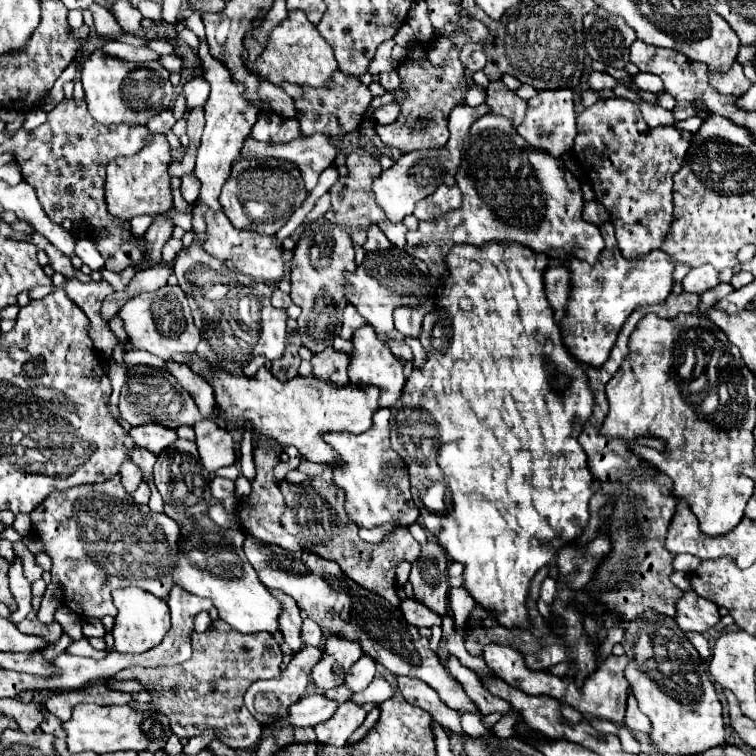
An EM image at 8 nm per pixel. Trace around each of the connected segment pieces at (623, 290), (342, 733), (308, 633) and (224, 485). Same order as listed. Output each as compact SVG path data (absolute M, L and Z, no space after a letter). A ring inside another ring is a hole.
M605 248L597 264L571 258L567 262L571 270L573 292L567 304L567 314L561 320L561 332L569 352L583 364L601 366L617 340L627 316L643 304L663 302L673 288L673 262L663 250L653 250L643 258L627 260L619 250Z
M351 700L341 704L327 722L315 726L317 742L331 746L345 746L347 738L363 724L365 716L367 712L361 704L355 704Z
M305 618L303 620L303 630L301 630L301 636L305 640L305 644L313 644L313 646L319 646L321 648L321 642L325 642L325 632L311 620L311 618Z
M215 476L211 480L211 494L225 504L225 510L227 512L233 512L235 510L235 504L237 504L237 498L235 498L233 492L235 492L235 484L231 480L219 478L219 476Z

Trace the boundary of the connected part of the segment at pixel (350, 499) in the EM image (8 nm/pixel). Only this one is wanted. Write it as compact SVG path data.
M383 410L377 414L377 422L373 424L373 428L369 430L369 434L325 434L325 442L335 448L341 456L341 464L333 468L333 482L345 490L347 494L347 502L345 508L349 512L349 516L353 518L353 522L357 522L357 526L361 528L379 528L387 522L397 522L399 528L407 528L409 524L413 524L419 516L419 510L411 498L409 492L409 476L407 476L407 468L403 464L403 460L391 450L389 444L389 422L387 416L383 414Z

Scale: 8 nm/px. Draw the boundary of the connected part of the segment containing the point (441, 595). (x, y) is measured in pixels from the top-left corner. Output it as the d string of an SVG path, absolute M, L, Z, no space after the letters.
M423 544L421 556L411 564L409 580L413 584L415 598L433 610L439 616L449 614L447 594L449 594L449 576L447 568L437 568L431 558L447 558L443 550L435 548L435 544Z

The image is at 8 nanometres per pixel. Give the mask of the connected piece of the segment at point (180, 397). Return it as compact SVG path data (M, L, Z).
M133 366L127 370L127 380L123 384L119 398L119 412L121 418L127 420L131 426L157 422L169 430L175 430L183 424L191 426L201 420L201 414L191 394L167 370L159 370L151 366Z

